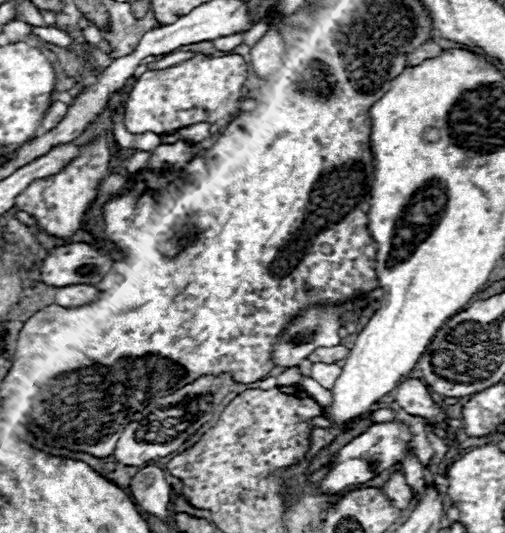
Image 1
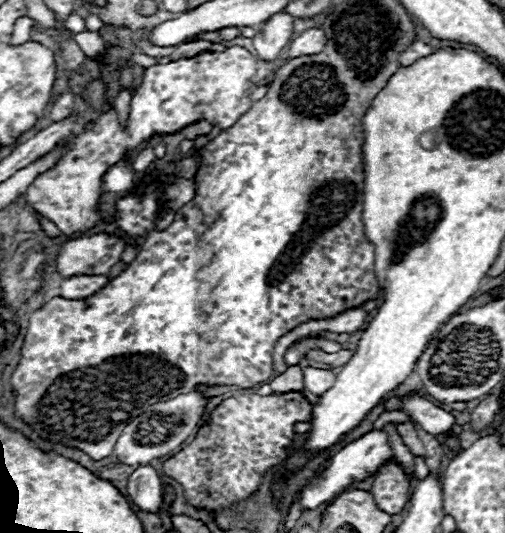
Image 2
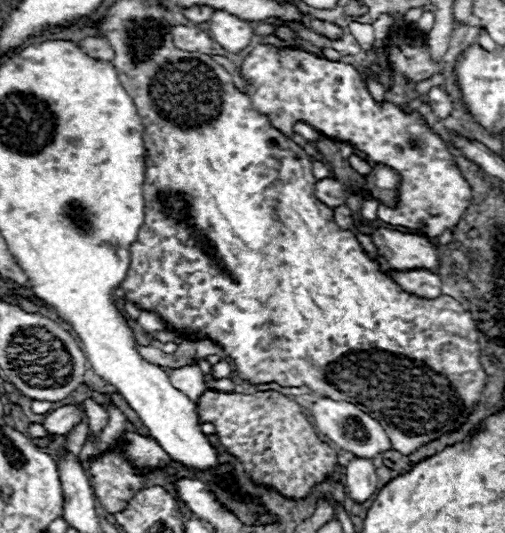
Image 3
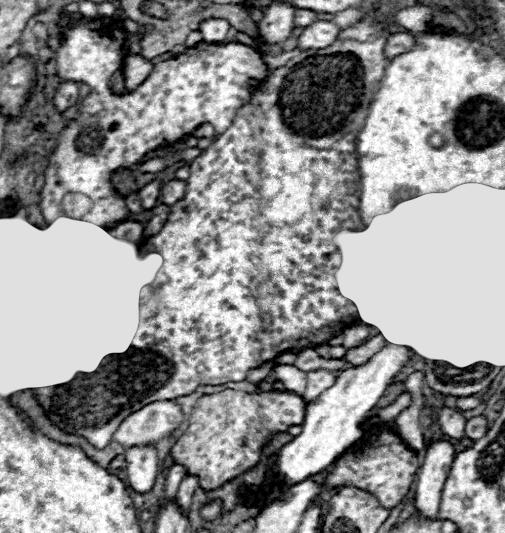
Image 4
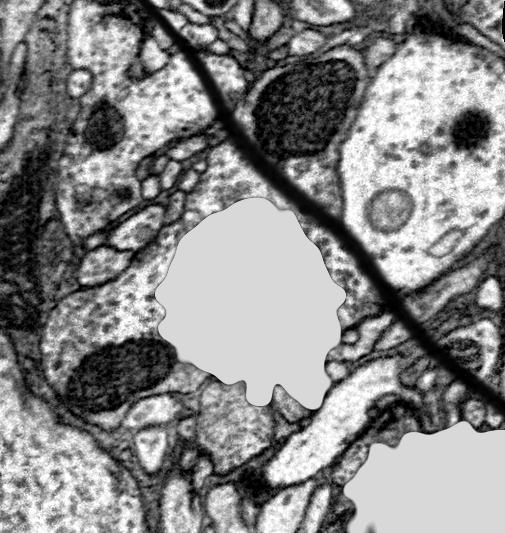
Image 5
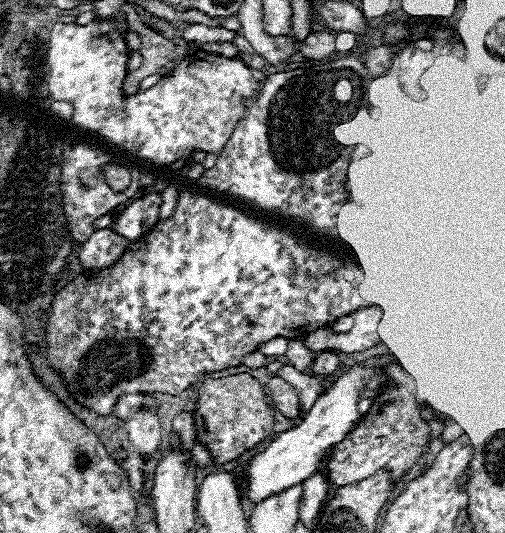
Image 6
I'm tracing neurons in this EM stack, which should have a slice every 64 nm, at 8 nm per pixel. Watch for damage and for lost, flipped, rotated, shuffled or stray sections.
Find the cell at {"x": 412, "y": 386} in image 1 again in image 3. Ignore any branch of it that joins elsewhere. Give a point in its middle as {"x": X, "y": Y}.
{"x": 58, "y": 423}

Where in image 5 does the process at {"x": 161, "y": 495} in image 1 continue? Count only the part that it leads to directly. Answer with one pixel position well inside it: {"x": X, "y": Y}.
{"x": 151, "y": 444}

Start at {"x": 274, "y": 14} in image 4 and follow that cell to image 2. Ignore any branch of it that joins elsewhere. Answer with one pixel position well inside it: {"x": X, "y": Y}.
{"x": 273, "y": 37}

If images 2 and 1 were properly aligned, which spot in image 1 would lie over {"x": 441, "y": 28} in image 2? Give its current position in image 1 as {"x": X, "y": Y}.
{"x": 445, "y": 23}

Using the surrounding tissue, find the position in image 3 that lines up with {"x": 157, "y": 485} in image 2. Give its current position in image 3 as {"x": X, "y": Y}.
{"x": 347, "y": 485}

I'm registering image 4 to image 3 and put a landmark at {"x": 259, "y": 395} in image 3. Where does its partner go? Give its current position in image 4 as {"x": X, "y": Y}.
{"x": 245, "y": 395}

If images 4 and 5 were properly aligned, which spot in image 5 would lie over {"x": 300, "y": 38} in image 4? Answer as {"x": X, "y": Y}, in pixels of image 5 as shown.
{"x": 283, "y": 51}

